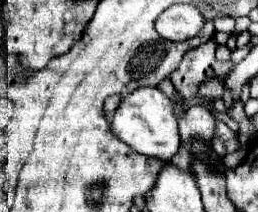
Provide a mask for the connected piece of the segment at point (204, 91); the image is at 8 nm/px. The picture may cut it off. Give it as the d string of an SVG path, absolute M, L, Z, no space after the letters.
M209 78L209 82L201 82L197 96L207 96L207 98L223 98L223 86L225 78Z

